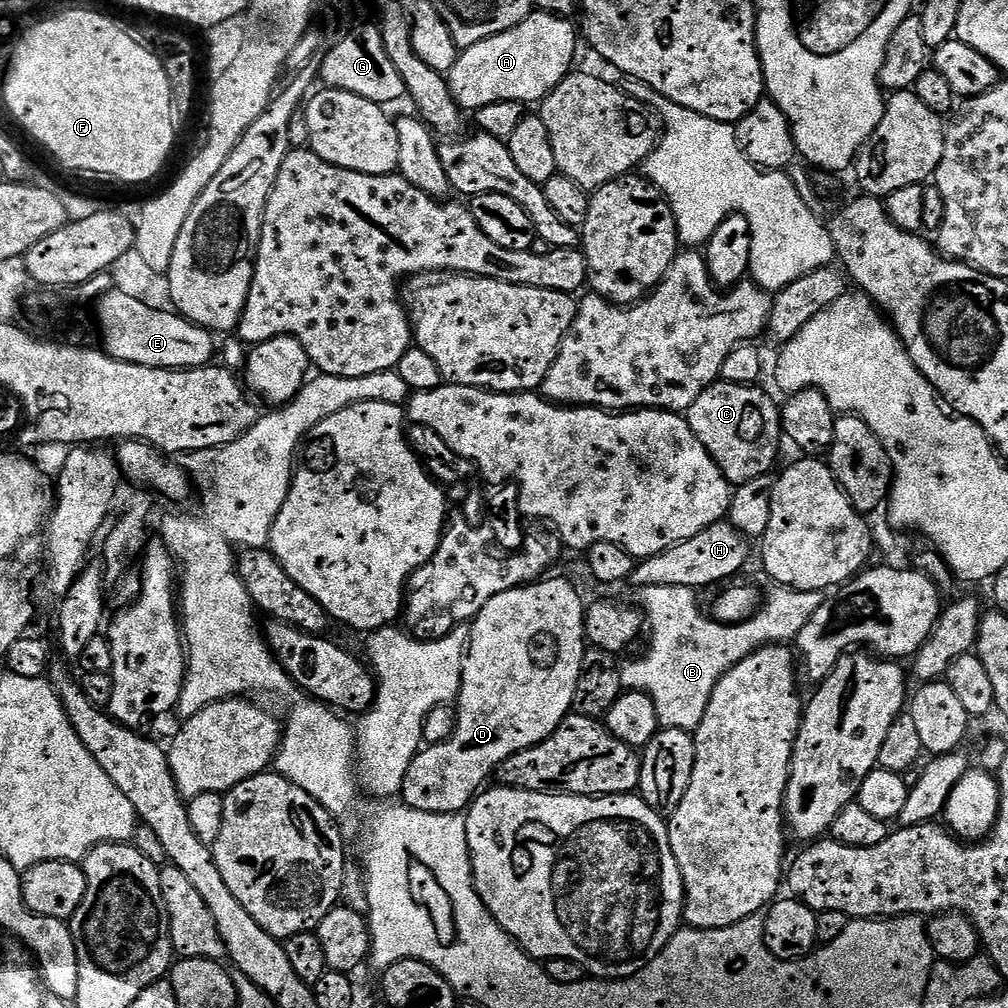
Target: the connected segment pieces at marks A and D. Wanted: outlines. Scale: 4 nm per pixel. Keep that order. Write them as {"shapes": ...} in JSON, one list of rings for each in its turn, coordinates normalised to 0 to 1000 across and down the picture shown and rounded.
{"shapes":[[[[529,11],[528,15],[514,22],[514,26],[459,49],[442,73],[446,93],[460,109],[507,99],[521,105],[531,104],[546,94],[568,70],[571,32],[573,36],[572,25],[570,28],[559,15]]],[[[544,574],[522,579],[519,583],[507,583],[486,593],[467,616],[456,689],[451,699],[452,722],[441,738],[424,739],[411,756],[407,756],[399,783],[400,797],[406,802],[420,806],[459,807],[485,777],[483,774],[496,757],[550,728],[552,721],[567,706],[569,685],[581,646],[581,599],[575,596],[565,576]]]]}

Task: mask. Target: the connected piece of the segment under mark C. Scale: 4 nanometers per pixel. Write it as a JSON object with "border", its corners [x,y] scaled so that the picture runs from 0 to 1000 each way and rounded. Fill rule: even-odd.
{"border":[[[705,381],[683,404],[681,416],[692,438],[700,442],[723,480],[733,482],[767,467],[766,459],[774,448],[774,437],[776,440],[774,405],[754,383]]]}

